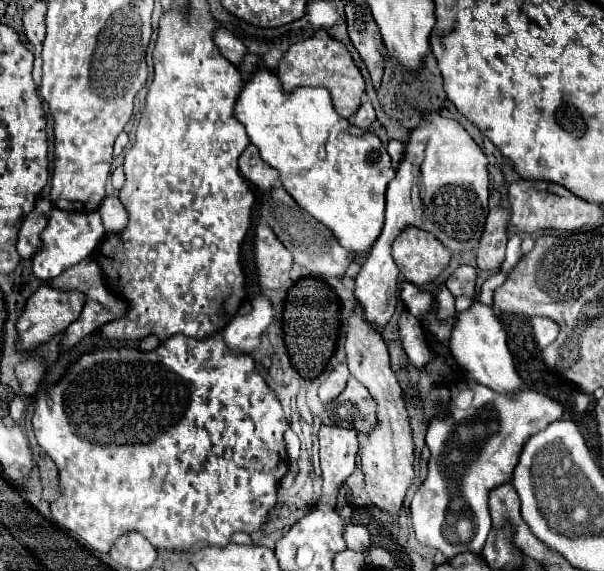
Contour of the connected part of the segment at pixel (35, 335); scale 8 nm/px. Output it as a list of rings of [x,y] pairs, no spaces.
[[[41,286],[25,304],[19,320],[17,320],[17,352],[31,352],[37,346],[49,342],[55,334],[63,332],[71,322],[75,322],[83,310],[85,296],[77,290],[51,290],[49,286]]]

